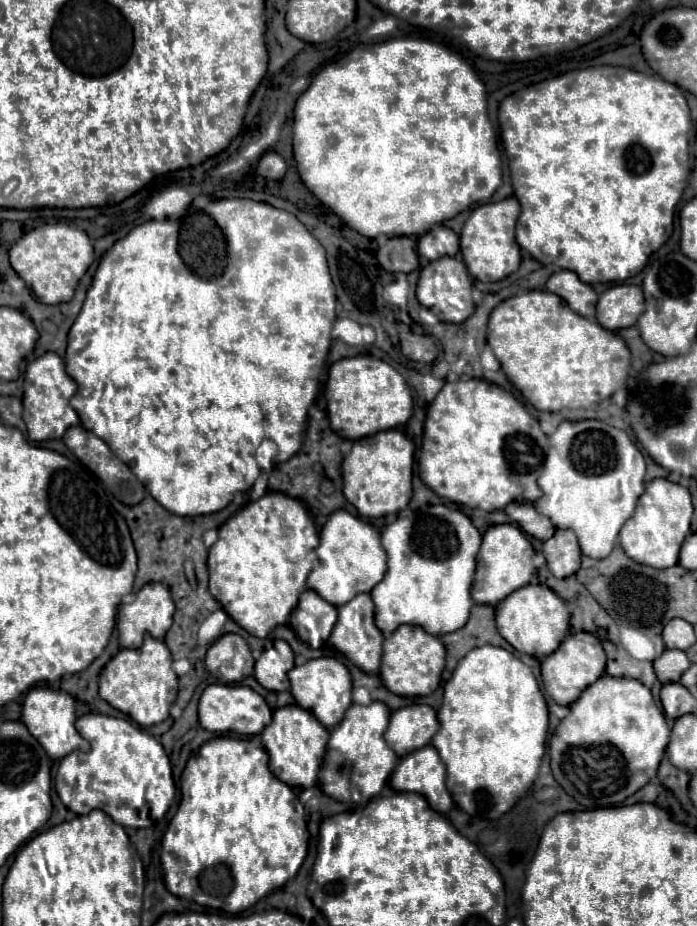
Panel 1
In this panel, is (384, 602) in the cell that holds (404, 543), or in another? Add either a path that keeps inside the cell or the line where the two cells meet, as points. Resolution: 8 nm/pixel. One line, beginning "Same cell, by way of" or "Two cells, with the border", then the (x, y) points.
Same cell, by way of (397, 554)

